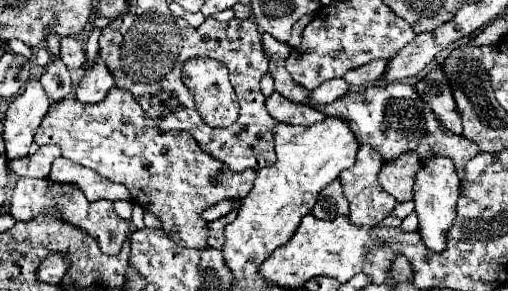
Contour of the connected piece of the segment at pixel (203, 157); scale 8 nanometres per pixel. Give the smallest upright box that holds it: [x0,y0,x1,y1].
[34,88,256,248]

